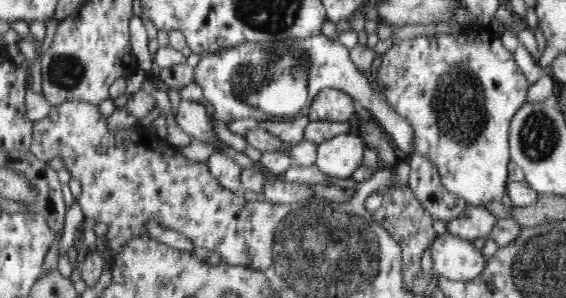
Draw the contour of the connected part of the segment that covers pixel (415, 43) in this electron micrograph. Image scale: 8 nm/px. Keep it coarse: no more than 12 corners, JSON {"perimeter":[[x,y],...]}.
{"perimeter":[[434,34],[373,87],[468,206],[506,195],[531,86],[502,39]]}

